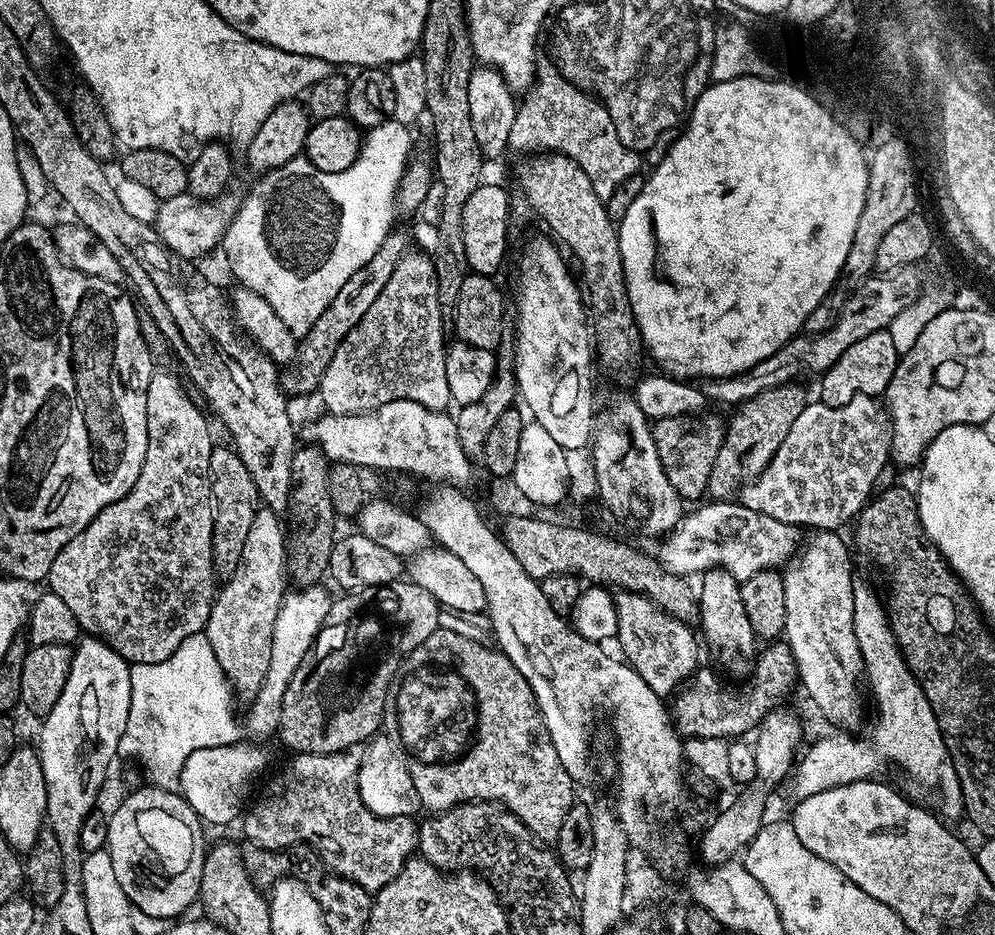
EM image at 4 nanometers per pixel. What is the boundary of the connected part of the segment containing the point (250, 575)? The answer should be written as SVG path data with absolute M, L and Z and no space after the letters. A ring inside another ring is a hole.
M267 506L256 509L256 517L250 526L250 534L246 534L246 546L242 546L242 558L238 562L238 570L223 581L217 591L216 599L212 601L210 618L204 627L204 635L208 637L214 650L214 658L218 658L218 666L222 666L229 685L235 695L244 700L255 701L268 674L270 654L272 653L272 631L274 622L280 613L280 604L286 595L286 528L280 525L275 511Z

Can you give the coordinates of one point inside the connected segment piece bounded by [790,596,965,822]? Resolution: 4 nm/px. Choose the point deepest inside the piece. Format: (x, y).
(906, 734)

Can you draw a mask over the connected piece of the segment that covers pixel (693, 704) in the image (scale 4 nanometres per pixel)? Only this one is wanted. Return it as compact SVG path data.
M784 640L769 643L756 658L750 678L752 688L746 692L726 686L722 688L717 676L709 672L705 666L697 667L689 682L682 684L670 700L670 713L677 733L687 738L733 738L745 737L755 731L761 721L768 716L797 685L798 672L793 660L791 648Z

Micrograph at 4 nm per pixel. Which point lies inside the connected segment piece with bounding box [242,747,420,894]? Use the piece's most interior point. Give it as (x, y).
(315, 799)

